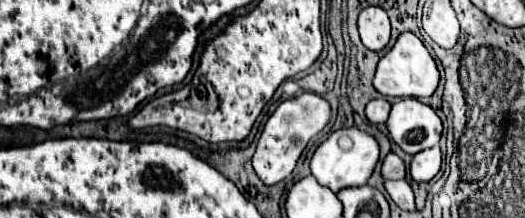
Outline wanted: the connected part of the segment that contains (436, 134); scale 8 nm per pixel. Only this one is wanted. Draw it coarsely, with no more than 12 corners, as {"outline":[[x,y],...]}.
{"outline":[[415,98],[391,106],[389,138],[413,156],[437,146],[443,126]]}

